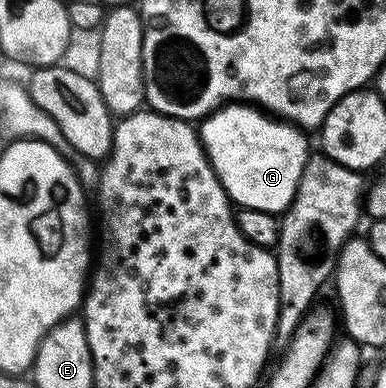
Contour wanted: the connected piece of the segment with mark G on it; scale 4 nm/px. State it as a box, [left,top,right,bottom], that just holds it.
[197,101,312,212]

